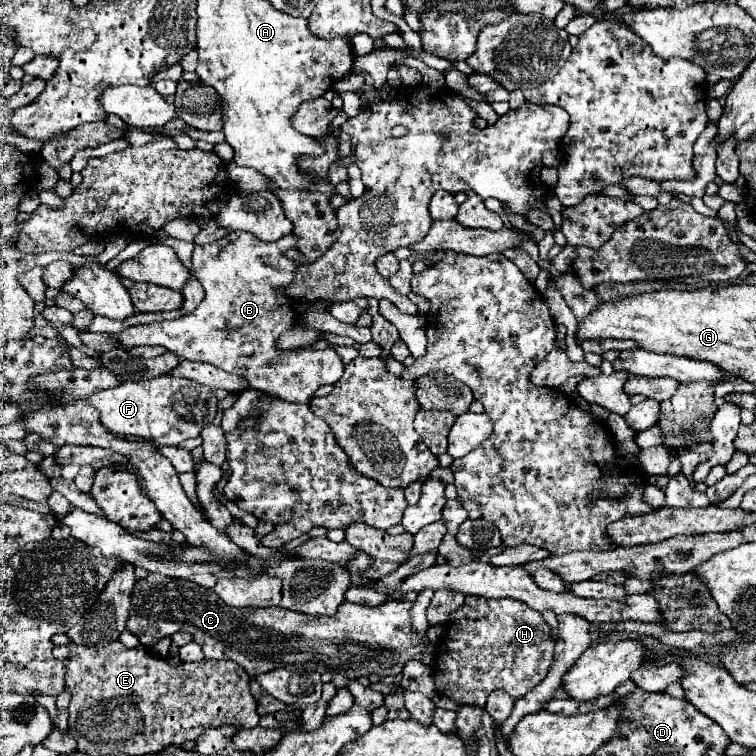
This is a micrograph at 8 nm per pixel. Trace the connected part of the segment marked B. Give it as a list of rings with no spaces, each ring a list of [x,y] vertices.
[[[228,232],[228,236],[224,236],[212,244],[194,246],[192,268],[206,292],[204,300],[198,304],[198,310],[194,310],[182,318],[176,318],[176,320],[130,326],[116,336],[120,346],[126,350],[130,350],[134,346],[146,346],[146,344],[164,346],[182,360],[208,362],[230,374],[238,374],[242,378],[246,378],[252,388],[262,390],[270,396],[278,396],[292,404],[308,404],[320,386],[338,382],[338,378],[344,372],[344,364],[332,348],[326,348],[326,350],[314,350],[314,348],[282,350],[282,348],[278,348],[280,334],[298,324],[296,308],[300,302],[294,298],[288,298],[284,294],[286,286],[292,284],[296,268],[298,268],[298,264],[286,256],[286,250],[294,248],[296,242],[298,242],[296,234],[288,234],[288,236],[280,238],[278,242],[268,244],[268,242],[258,242],[258,238],[254,238],[252,234],[246,234],[246,232]]]

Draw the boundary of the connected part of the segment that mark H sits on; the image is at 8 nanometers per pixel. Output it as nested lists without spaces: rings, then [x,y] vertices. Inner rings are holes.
[[[466,596],[464,606],[450,614],[448,630],[436,644],[432,672],[440,694],[454,702],[484,706],[492,690],[506,690],[518,699],[540,684],[552,664],[552,652],[552,628],[540,612],[510,598],[490,602],[488,598]]]

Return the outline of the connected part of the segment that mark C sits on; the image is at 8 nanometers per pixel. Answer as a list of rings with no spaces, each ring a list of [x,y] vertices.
[[[148,574],[146,578],[138,580],[132,594],[132,608],[128,618],[128,630],[138,636],[138,640],[152,648],[160,638],[170,636],[174,632],[188,632],[192,634],[194,642],[198,642],[204,650],[206,658],[214,660],[232,660],[240,662],[240,666],[254,678],[258,674],[270,672],[274,668],[294,666],[294,670],[314,670],[320,674],[342,674],[350,680],[360,676],[372,676],[382,668],[400,668],[406,660],[416,658],[424,651],[423,640],[412,631],[410,623],[410,608],[414,606],[412,600],[386,600],[384,604],[370,608],[362,604],[342,602],[334,616],[306,616],[302,612],[286,610],[286,608],[262,608],[262,610],[238,610],[226,606],[220,598],[214,598],[208,588],[198,586],[194,582],[166,578],[162,574]]]

